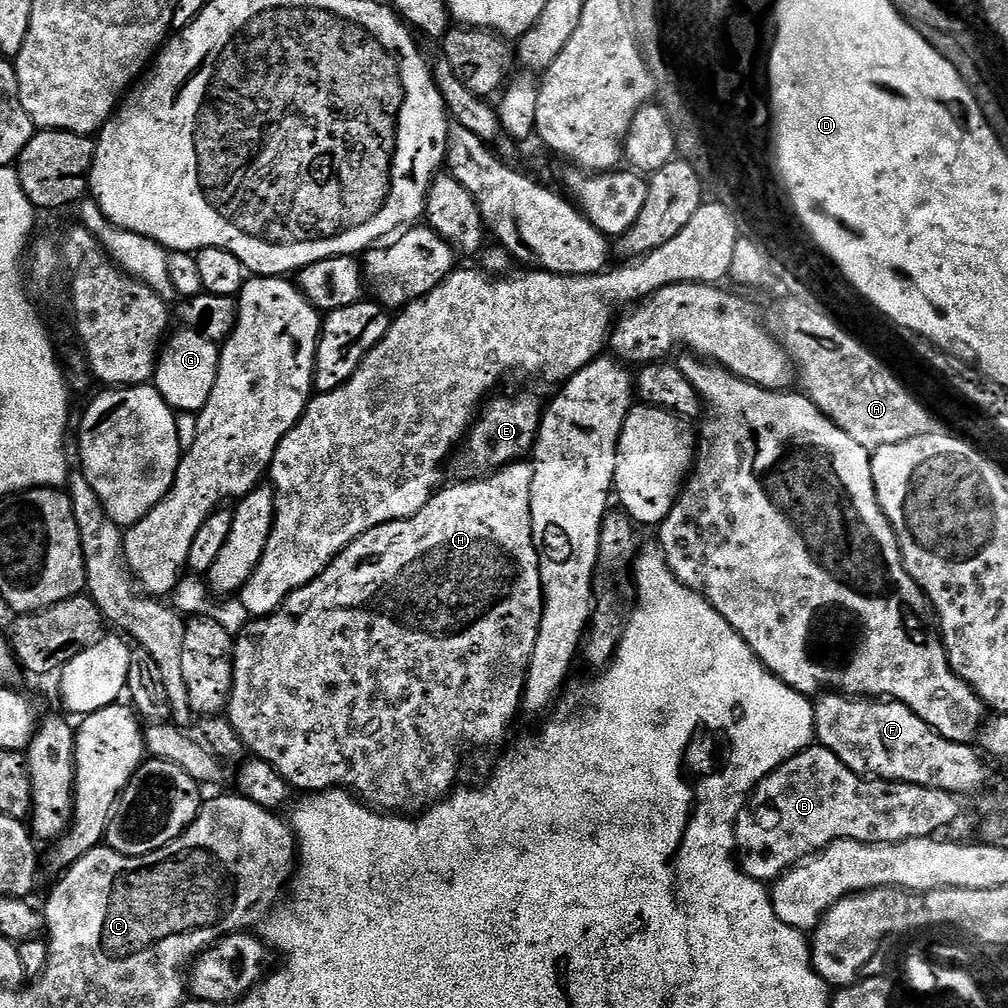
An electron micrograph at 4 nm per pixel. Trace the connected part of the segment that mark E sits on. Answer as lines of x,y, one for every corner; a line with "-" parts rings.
524,392
521,396
496,396
483,405
478,419
469,428
466,439
459,445
458,451
451,457
450,472
456,475
455,479
460,482
479,480
485,476
504,468
507,464
515,464
521,458
527,457
531,453
537,435
540,431
540,417
542,415
542,403
536,396

